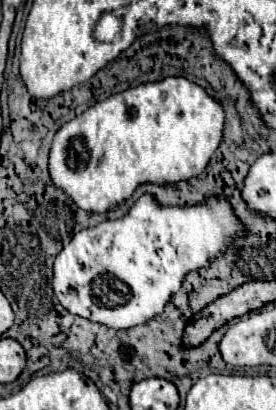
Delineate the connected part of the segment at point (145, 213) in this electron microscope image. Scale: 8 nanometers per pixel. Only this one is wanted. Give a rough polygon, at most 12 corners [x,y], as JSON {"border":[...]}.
{"border":[[143,194],[73,236],[53,292],[115,330],[163,312],[245,226]]}

